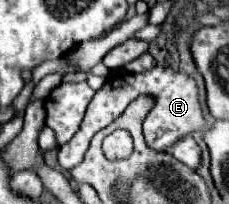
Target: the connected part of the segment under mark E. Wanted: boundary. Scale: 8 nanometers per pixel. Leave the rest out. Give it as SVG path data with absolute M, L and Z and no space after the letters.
M155 66L153 70L141 72L141 74L115 72L107 78L103 88L97 90L97 94L93 96L93 100L91 100L91 104L85 112L83 124L79 126L73 140L59 148L59 164L65 170L75 168L75 164L79 164L83 160L83 156L87 152L87 146L89 146L91 138L95 136L95 132L109 126L117 116L121 116L123 110L129 106L129 102L135 100L139 94L153 94L155 100L157 100L155 108L147 114L147 118L143 122L145 142L153 150L165 152L167 148L171 148L171 144L179 142L183 136L189 136L193 132L203 132L207 128L205 116L203 116L203 110L201 110L201 102L199 102L199 92L197 92L195 78L191 78L187 74L181 74L181 72L173 72L171 68L163 68L163 66Z

